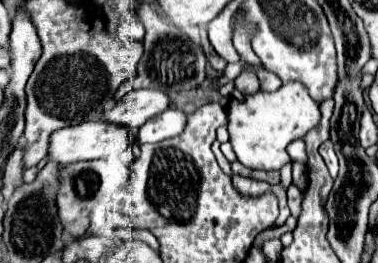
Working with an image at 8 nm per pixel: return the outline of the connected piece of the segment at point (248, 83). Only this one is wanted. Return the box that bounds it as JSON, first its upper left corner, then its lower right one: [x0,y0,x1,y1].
[235,73,261,93]

